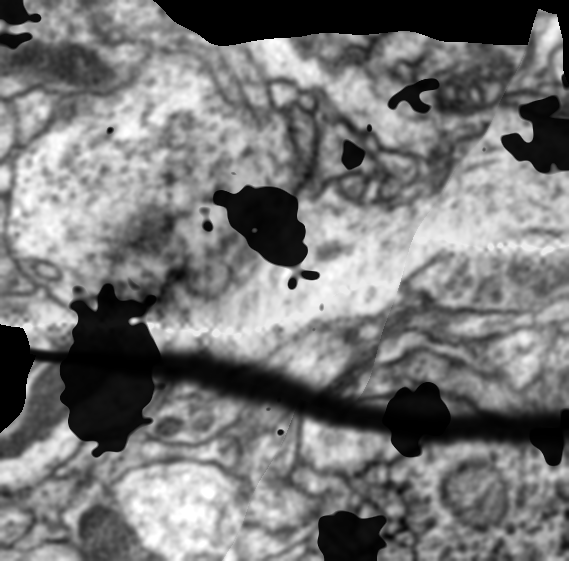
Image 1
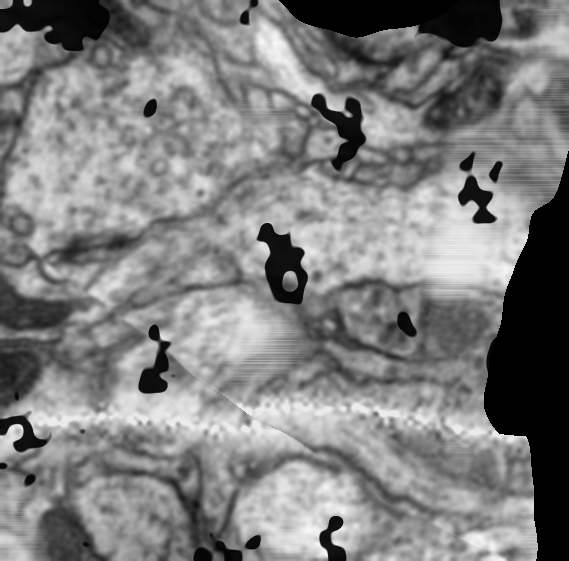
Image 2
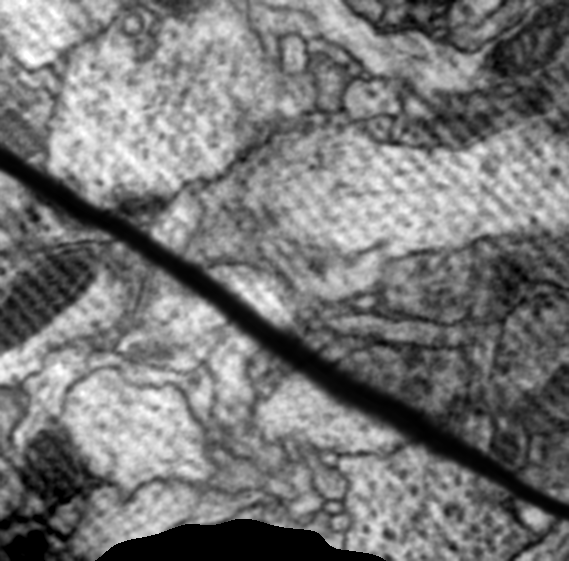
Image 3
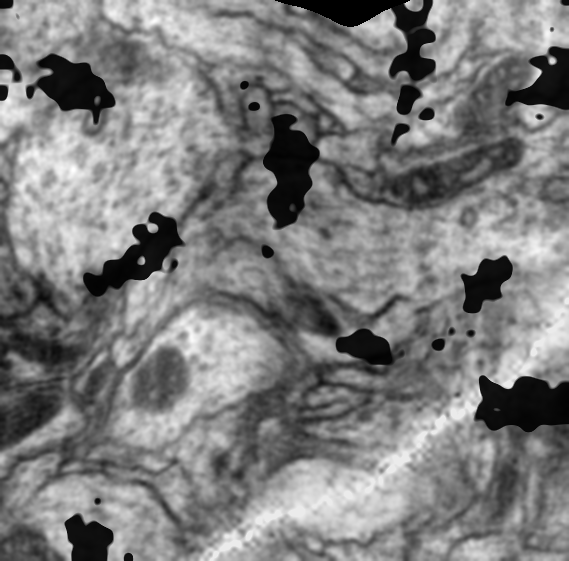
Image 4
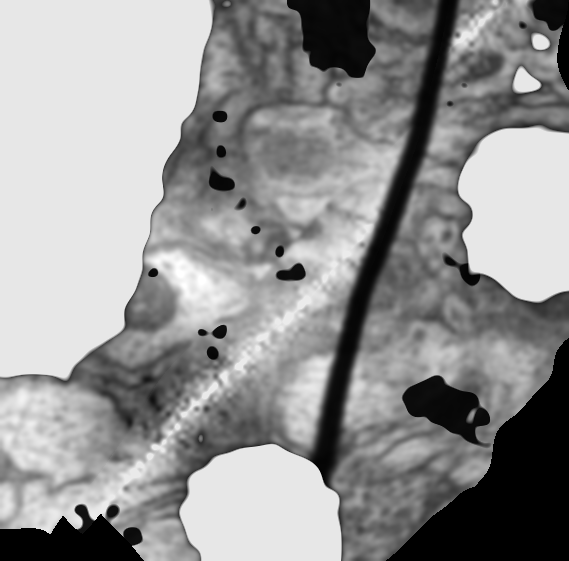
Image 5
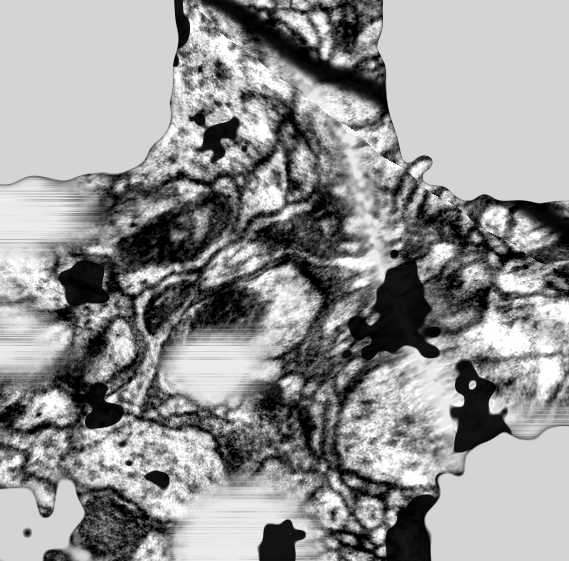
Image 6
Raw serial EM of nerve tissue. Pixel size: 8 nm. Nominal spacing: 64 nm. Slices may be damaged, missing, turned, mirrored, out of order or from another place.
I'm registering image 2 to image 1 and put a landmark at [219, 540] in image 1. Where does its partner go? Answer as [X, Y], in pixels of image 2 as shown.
[166, 559]

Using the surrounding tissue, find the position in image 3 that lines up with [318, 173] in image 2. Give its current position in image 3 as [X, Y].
[360, 136]

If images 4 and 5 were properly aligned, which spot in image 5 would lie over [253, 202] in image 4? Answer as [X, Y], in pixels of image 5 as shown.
[246, 154]

